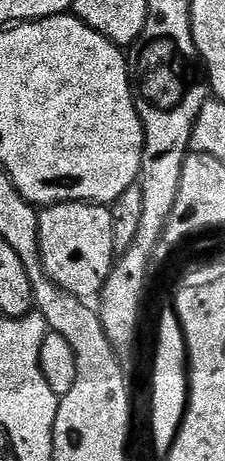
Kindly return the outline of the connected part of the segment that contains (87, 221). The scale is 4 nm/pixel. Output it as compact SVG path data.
M74 202L48 205L39 215L39 242L45 273L72 296L96 297L115 263L112 211L104 204Z

